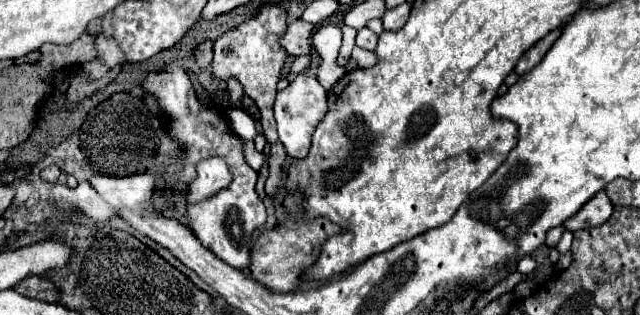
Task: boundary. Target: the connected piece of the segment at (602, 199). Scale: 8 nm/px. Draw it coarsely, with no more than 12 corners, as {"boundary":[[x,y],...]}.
{"boundary":[[599,191],[563,227],[597,227],[611,217],[611,201]]}

